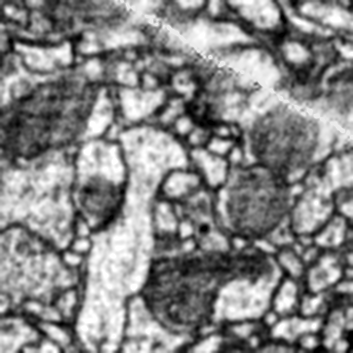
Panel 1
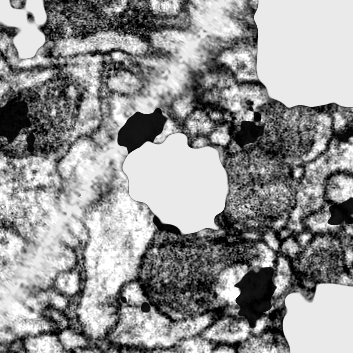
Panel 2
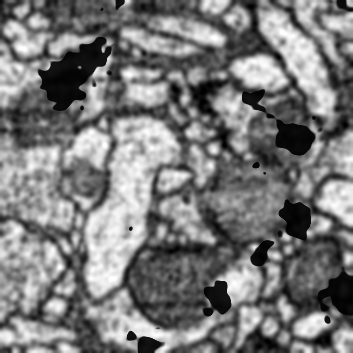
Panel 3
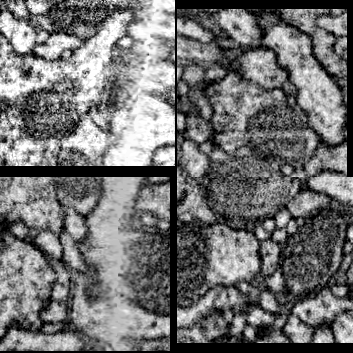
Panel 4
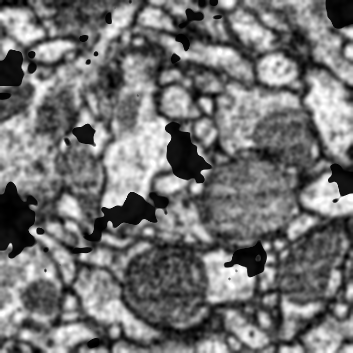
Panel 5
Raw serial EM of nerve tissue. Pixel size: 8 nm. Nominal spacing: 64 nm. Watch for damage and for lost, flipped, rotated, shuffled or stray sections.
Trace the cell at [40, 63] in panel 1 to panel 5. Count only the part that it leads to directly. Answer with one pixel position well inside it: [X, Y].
[18, 21]

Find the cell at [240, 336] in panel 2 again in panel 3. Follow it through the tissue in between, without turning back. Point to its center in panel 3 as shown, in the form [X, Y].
[225, 336]

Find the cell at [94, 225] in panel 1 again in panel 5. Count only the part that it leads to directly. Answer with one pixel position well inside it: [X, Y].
[80, 158]

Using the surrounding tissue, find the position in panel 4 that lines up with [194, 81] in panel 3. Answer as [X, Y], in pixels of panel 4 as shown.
[187, 78]

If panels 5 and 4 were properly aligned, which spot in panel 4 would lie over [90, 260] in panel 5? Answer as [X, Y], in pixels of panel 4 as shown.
[84, 268]

